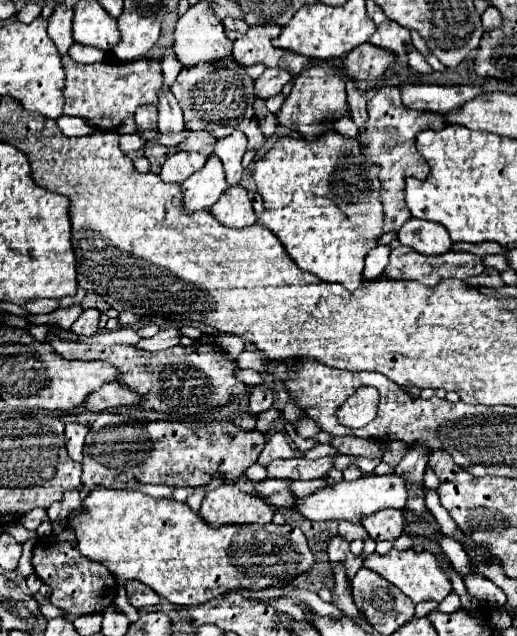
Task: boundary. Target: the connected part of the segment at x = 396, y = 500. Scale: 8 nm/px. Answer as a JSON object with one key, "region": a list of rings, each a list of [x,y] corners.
{"region":[[[396,473],[392,475],[364,475],[356,481],[340,481],[334,483],[330,487],[322,487],[316,489],[312,495],[308,497],[296,497],[294,499],[294,509],[310,519],[310,521],[348,521],[358,525],[364,517],[380,511],[380,509],[404,509],[406,507],[406,499],[408,499],[408,483],[398,477]]]}

